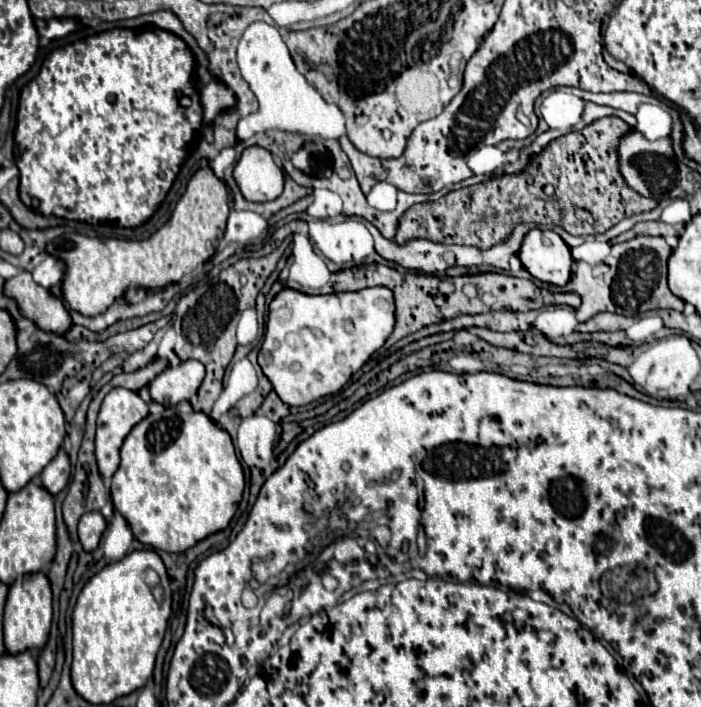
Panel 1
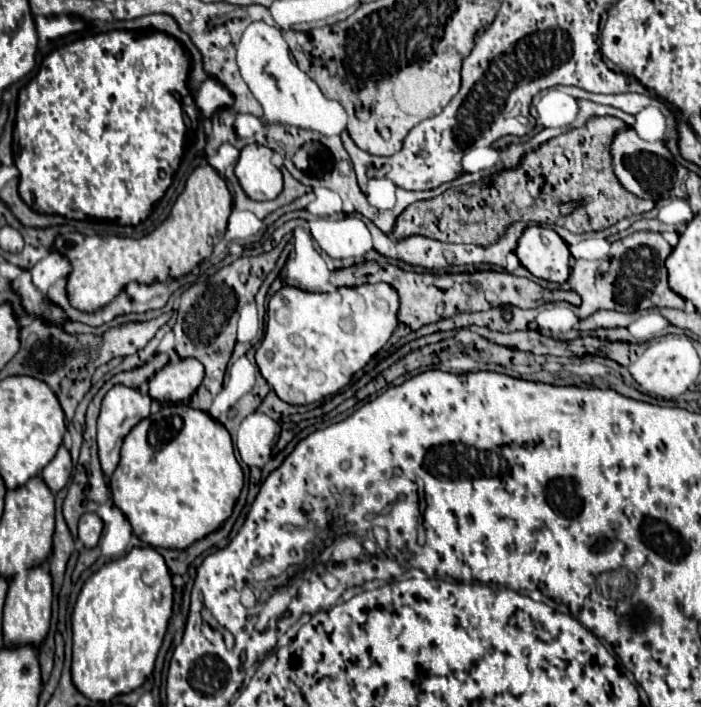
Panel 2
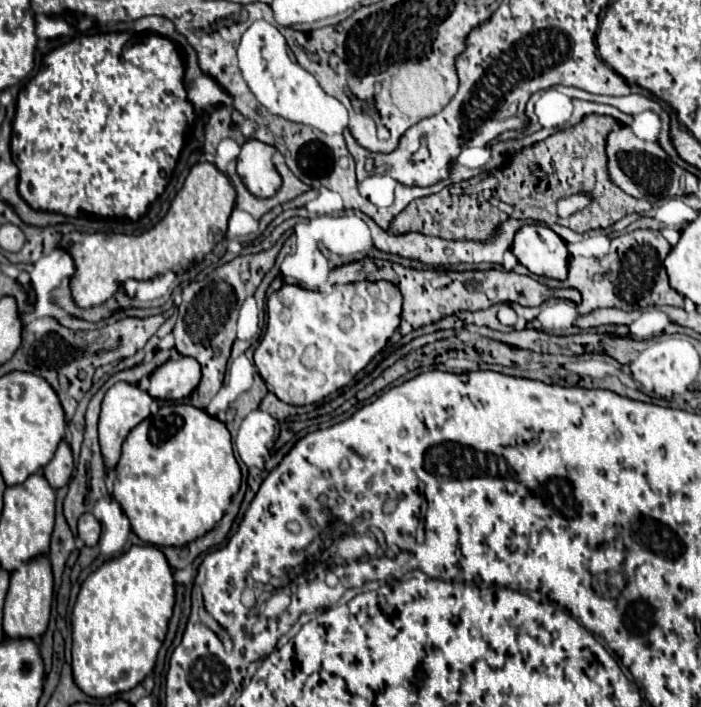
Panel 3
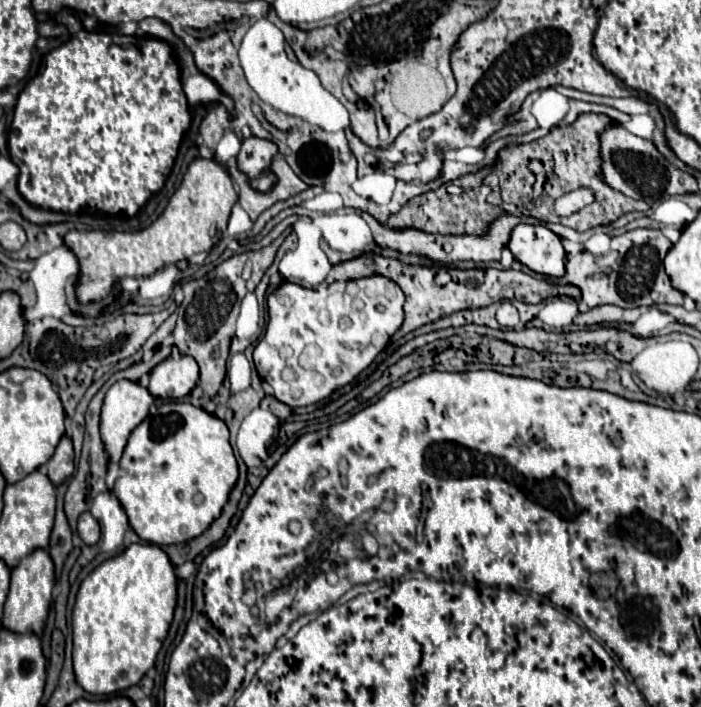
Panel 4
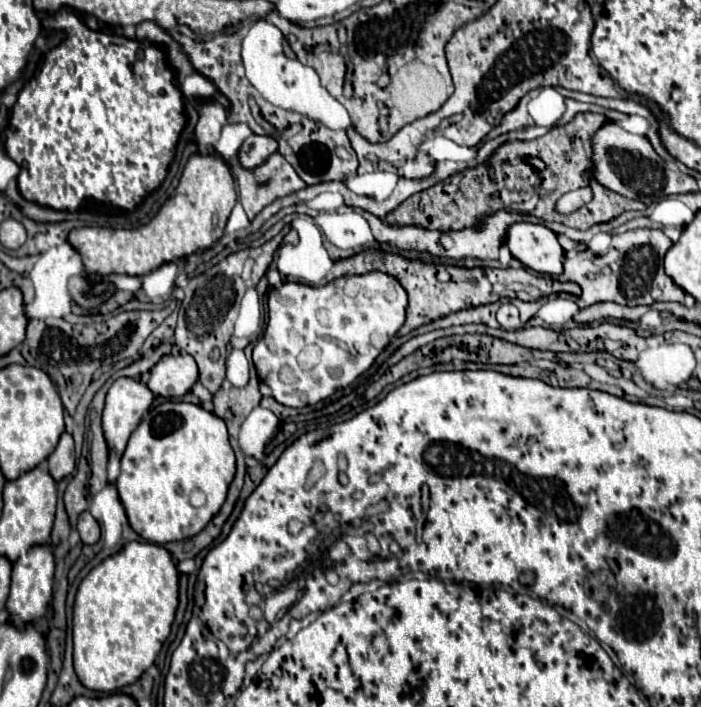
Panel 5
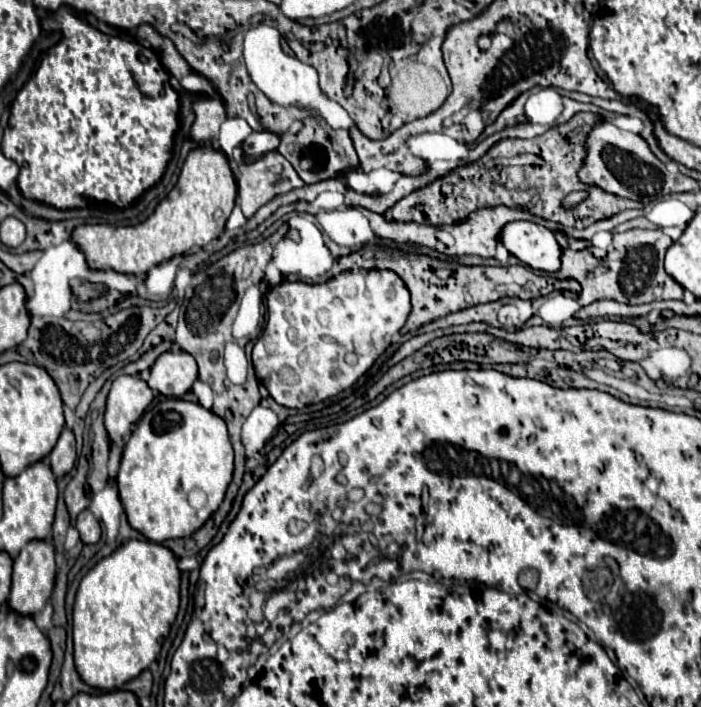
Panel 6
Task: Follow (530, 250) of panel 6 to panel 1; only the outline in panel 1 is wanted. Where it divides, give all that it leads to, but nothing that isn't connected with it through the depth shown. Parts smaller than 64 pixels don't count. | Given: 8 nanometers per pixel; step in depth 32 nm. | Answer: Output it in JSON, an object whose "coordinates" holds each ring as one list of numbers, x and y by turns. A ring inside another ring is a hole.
{"coordinates":[[532,228,518,250,522,266,538,280,564,286,572,274,572,254,554,230]]}

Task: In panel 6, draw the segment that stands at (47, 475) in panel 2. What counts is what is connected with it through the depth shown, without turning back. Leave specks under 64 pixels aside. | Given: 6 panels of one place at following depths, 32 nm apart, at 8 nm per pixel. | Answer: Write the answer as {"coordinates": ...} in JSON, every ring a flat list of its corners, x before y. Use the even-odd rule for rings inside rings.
{"coordinates":[[64,428,62,434,60,434,60,438,58,438,58,442,56,442,56,446,54,446,54,450,48,456,48,464,52,466,52,472,56,476,62,476,62,474,66,474,66,472,72,470,74,462,76,462,74,432,68,430,68,428]]}

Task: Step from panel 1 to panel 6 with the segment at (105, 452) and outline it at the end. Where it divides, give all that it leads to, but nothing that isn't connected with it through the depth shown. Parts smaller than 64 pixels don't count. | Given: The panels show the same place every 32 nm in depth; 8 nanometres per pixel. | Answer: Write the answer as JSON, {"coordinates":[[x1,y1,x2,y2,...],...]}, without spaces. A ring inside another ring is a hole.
{"coordinates":[[122,374,112,382,108,402,106,402,106,430,114,444,122,444,122,434,126,434,136,420,146,412,154,394,150,386,140,376]]}

